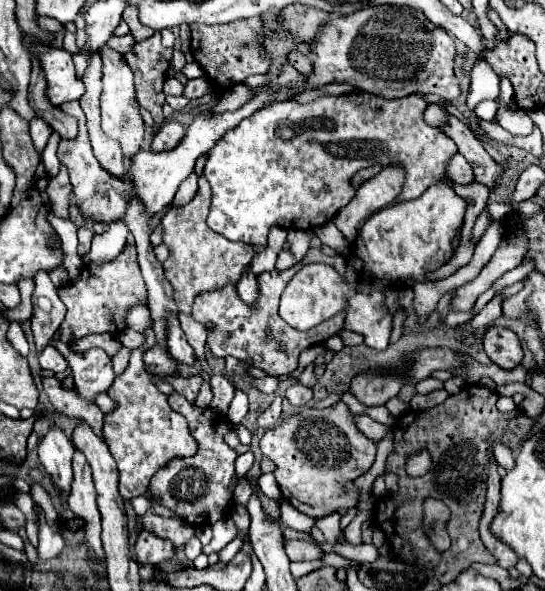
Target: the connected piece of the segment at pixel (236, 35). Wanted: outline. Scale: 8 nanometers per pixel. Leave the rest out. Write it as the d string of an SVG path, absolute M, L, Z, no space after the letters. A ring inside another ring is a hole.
M240 19L228 25L192 25L192 39L190 49L194 59L204 67L208 73L208 81L222 89L228 89L236 83L242 83L248 75L266 73L270 61L262 49L262 19Z

